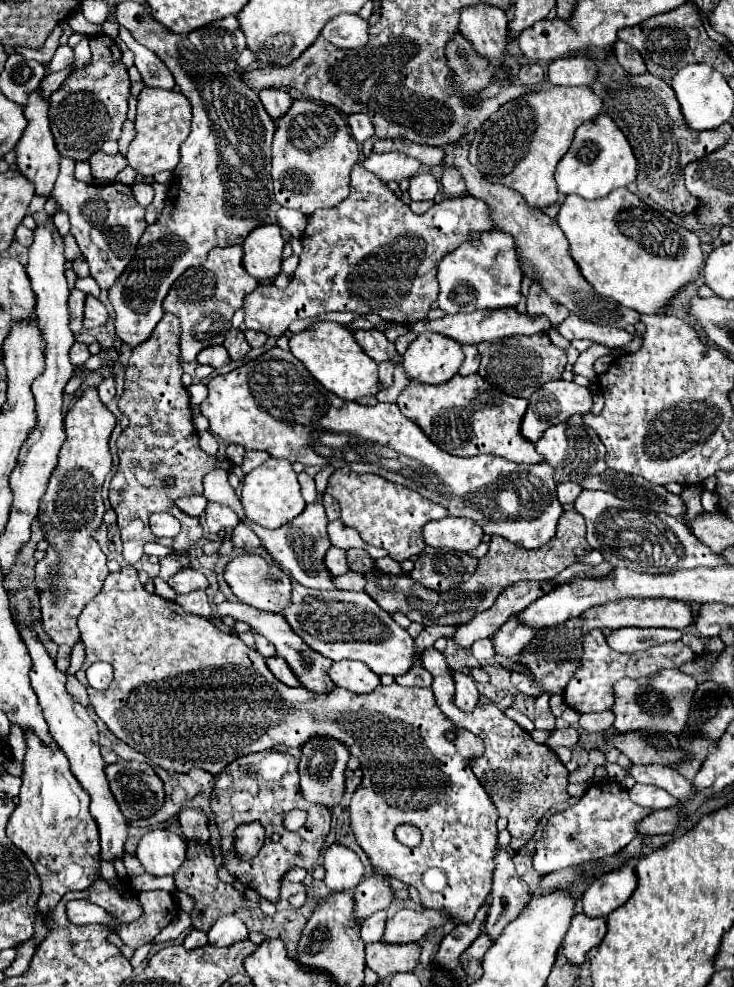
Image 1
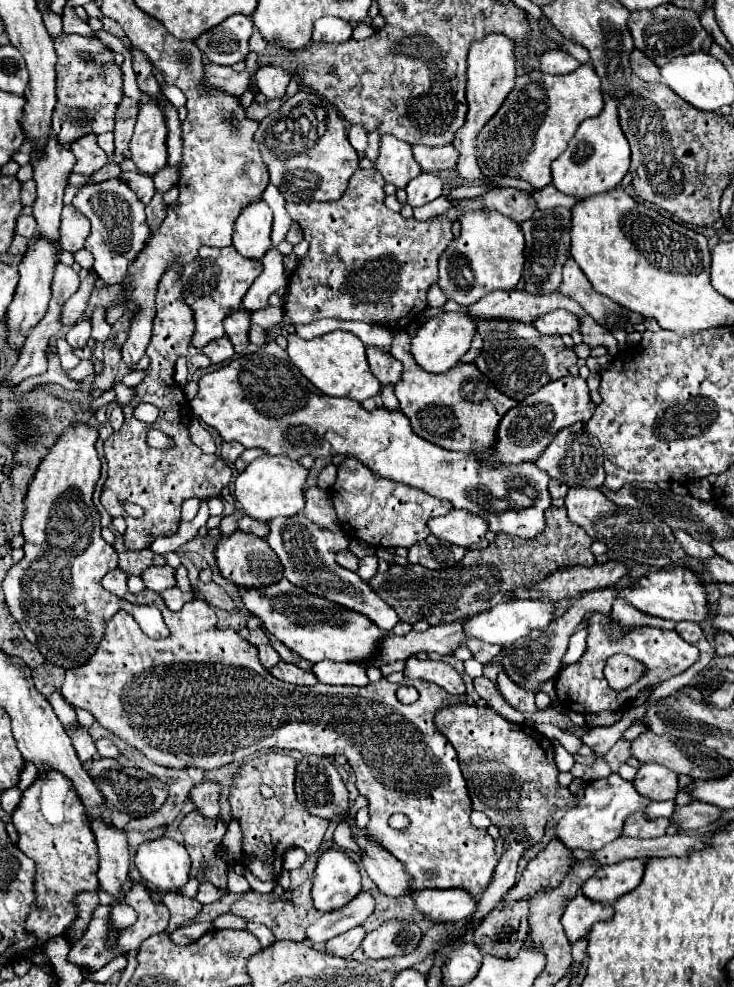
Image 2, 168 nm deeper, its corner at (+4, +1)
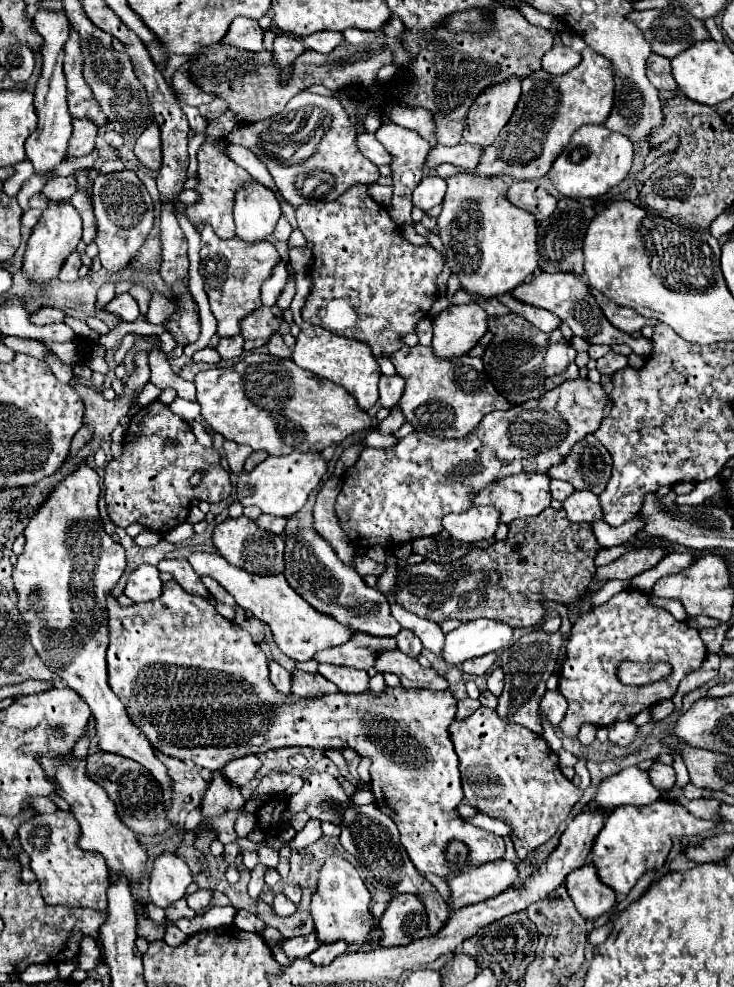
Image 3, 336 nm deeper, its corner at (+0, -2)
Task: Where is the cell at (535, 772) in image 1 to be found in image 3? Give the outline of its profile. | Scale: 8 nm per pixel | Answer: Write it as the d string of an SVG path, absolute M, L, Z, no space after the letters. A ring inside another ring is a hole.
M479 707L471 717L453 721L449 733L461 761L459 771L465 801L477 811L503 819L513 827L511 839L519 859L525 859L525 855L553 837L583 795L561 773L557 753L551 751L541 735L501 721L495 711Z

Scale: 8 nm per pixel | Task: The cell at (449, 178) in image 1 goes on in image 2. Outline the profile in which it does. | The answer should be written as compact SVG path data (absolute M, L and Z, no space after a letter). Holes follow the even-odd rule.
M489 34L477 42L471 44L469 54L467 54L467 104L469 104L469 112L467 112L467 122L461 128L461 132L457 132L453 146L459 152L459 160L457 160L457 174L463 180L491 180L487 176L481 174L479 166L477 166L477 158L475 158L475 138L477 132L489 122L489 118L497 112L497 108L501 106L501 102L505 100L505 96L513 90L515 86L515 54L513 54L513 40L509 40L505 34Z

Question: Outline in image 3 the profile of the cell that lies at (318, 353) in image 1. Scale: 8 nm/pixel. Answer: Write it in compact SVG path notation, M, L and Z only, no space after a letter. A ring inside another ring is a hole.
M289 307L293 313L293 321L301 327L301 333L297 335L297 343L293 347L293 361L305 369L311 371L317 377L329 379L333 383L343 385L355 399L357 405L363 411L369 411L377 399L379 399L379 363L373 359L373 355L369 355L369 347L365 347L365 343L357 341L357 339L349 339L349 337L341 337L335 335L323 327L315 327L311 323L305 323L301 319L301 307Z

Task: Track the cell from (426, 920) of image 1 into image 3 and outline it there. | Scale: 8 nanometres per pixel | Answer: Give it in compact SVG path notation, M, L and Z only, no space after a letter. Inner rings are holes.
M507 859L489 861L469 871L463 871L449 881L453 909L491 899L493 895L499 895L501 891L509 889L517 881L517 877L517 863Z

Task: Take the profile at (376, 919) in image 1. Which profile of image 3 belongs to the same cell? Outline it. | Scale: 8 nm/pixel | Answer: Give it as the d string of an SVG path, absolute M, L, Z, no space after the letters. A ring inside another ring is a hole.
M333 943L333 945L321 945L319 949L315 949L307 959L313 963L313 965L319 965L319 967L325 967L329 965L337 955L345 953L347 951L347 943Z

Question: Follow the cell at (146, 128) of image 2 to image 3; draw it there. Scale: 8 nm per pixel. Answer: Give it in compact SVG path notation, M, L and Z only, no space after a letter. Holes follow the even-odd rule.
M153 123L141 133L135 145L135 155L151 171L157 171L161 167L161 139L159 137L161 137L159 127Z

